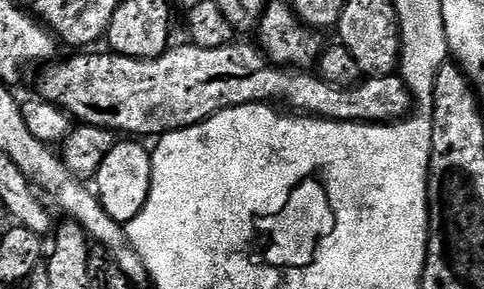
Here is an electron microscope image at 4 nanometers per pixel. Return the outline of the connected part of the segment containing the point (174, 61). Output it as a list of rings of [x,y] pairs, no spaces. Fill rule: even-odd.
[[[185,44],[186,46],[175,45],[173,48],[168,48],[158,58],[129,58],[128,56],[120,56],[113,52],[105,52],[106,54],[90,54],[94,52],[78,52],[75,58],[66,58],[63,62],[59,60],[51,61],[49,64],[43,65],[42,70],[38,74],[38,90],[36,90],[37,97],[44,101],[48,101],[53,105],[56,105],[64,111],[66,115],[69,115],[71,119],[77,120],[79,123],[87,126],[99,126],[105,130],[112,130],[115,132],[121,132],[126,136],[141,136],[143,139],[153,139],[155,136],[161,136],[163,134],[171,134],[177,130],[183,130],[189,126],[199,126],[201,122],[205,122],[207,118],[211,118],[213,114],[218,113],[219,110],[227,110],[233,106],[247,106],[249,102],[260,102],[263,104],[273,103],[273,98],[283,98],[288,105],[289,109],[294,112],[301,112],[306,116],[313,116],[316,118],[325,118],[328,122],[369,122],[371,124],[389,124],[391,122],[400,122],[403,118],[407,117],[411,113],[412,107],[415,105],[414,97],[411,96],[410,90],[406,87],[406,82],[397,74],[385,74],[379,78],[373,76],[363,77],[355,86],[349,86],[348,88],[340,88],[334,85],[333,81],[327,80],[326,82],[322,78],[317,78],[316,75],[310,74],[314,72],[307,72],[302,68],[283,68],[281,66],[275,66],[261,49],[257,45],[251,44],[251,46],[238,46],[239,44],[231,44],[224,48],[200,48],[193,44]]]

